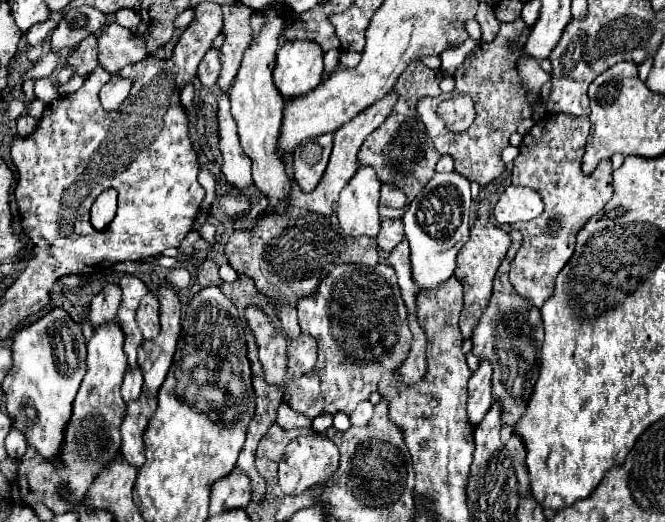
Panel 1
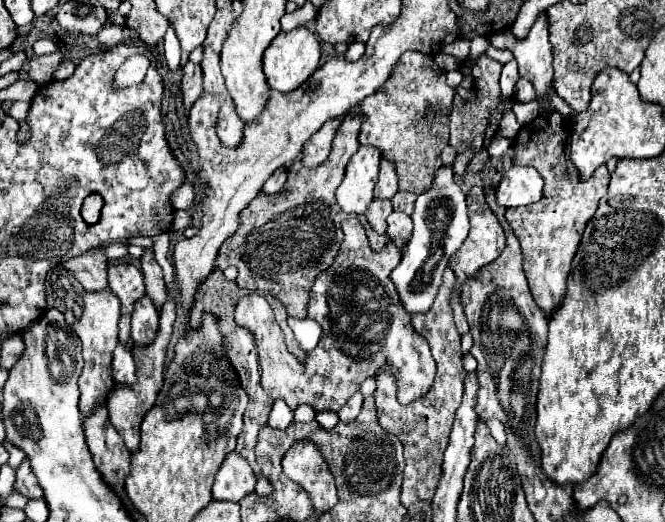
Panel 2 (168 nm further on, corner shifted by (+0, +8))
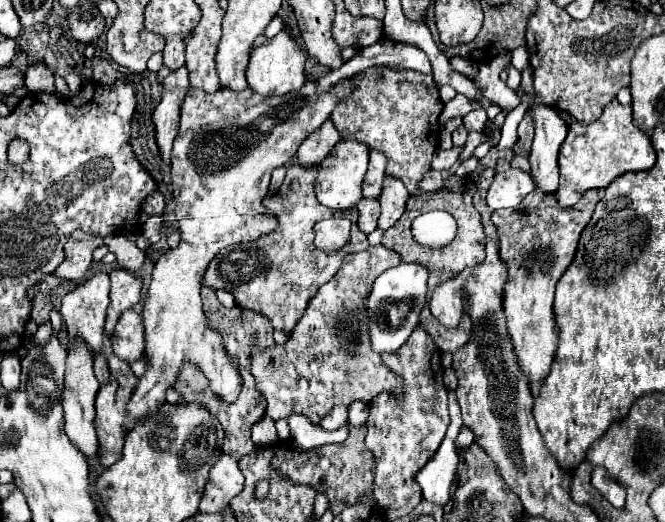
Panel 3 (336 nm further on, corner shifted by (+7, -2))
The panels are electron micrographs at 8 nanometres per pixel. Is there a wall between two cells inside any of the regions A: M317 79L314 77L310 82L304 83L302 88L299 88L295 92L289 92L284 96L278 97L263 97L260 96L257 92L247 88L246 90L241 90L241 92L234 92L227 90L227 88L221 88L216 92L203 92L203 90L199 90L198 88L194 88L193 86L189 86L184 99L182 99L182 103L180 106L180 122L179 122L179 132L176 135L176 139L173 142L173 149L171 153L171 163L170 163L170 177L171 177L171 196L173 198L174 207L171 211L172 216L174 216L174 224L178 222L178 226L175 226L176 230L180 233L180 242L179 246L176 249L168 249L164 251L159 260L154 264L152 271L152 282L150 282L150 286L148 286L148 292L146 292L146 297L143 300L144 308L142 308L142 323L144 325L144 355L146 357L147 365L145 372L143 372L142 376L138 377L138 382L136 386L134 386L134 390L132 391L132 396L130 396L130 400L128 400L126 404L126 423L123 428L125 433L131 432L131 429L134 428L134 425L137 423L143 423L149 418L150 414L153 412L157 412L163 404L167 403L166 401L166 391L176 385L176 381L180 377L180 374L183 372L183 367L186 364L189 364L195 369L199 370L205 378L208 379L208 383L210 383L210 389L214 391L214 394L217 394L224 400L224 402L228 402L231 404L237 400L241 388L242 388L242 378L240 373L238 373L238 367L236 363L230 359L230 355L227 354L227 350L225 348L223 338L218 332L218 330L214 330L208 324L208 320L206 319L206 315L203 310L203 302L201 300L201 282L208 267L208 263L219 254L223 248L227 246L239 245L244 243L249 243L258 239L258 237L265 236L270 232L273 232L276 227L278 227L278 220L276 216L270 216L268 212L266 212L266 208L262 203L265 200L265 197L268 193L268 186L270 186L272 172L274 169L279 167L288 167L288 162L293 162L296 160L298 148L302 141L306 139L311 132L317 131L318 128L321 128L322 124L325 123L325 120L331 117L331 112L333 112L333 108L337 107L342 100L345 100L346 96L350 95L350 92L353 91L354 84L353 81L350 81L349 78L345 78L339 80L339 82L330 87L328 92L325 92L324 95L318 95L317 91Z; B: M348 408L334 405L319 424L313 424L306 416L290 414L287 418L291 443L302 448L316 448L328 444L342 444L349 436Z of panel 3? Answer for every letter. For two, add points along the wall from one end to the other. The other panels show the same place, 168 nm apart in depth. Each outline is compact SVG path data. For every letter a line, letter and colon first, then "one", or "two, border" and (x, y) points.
A: one
B: two, border (318, 425), (328, 431), (332, 431), (340, 426), (346, 426)

